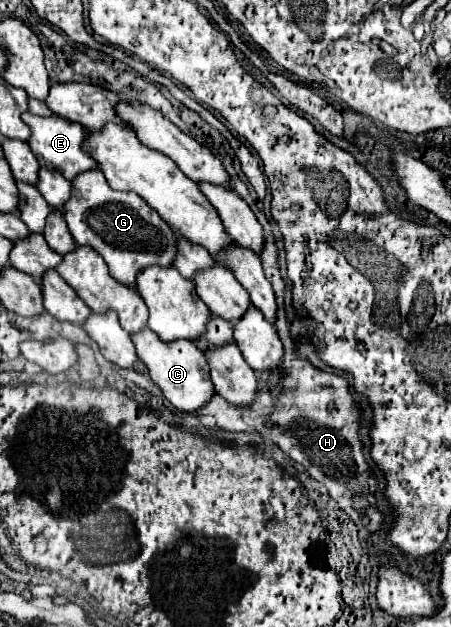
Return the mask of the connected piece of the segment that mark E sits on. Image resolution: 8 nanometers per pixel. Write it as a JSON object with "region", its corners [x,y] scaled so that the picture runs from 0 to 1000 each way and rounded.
{"region":[[[53,179],[49,182],[49,191],[67,201],[71,214],[62,220],[62,233],[67,239],[75,242],[75,249],[84,252],[89,262],[133,274],[142,284],[160,287],[169,278],[177,274],[191,274],[191,271],[204,271],[213,268],[213,258],[204,255],[200,246],[191,246],[182,239],[182,226],[191,220],[191,211],[177,198],[164,198],[164,195],[151,195],[133,185],[106,185],[106,188],[93,188],[93,185],[75,185],[67,179]]]}

